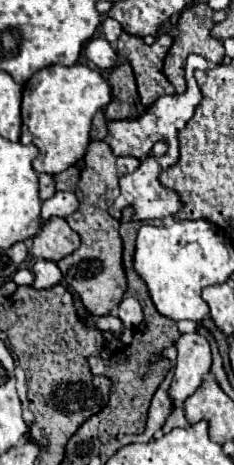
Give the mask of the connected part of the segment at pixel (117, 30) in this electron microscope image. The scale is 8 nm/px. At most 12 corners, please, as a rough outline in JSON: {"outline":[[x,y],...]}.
{"outline":[[114,18],[102,20],[102,32],[112,46],[122,34]]}

